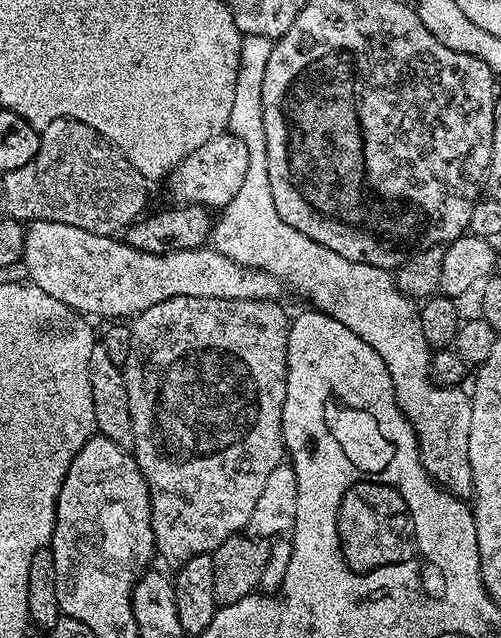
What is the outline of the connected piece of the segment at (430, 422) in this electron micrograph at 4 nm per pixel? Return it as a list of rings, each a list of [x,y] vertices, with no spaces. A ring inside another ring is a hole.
[[[244,35],[241,39],[241,55],[239,56],[239,76],[235,80],[235,101],[231,104],[228,133],[233,134],[247,146],[247,172],[243,176],[243,185],[235,192],[235,200],[227,204],[216,215],[211,231],[211,246],[223,256],[235,260],[250,270],[265,270],[275,276],[286,287],[289,286],[305,298],[310,298],[312,305],[323,314],[329,314],[339,320],[359,340],[363,340],[387,364],[387,372],[391,376],[391,384],[395,388],[395,396],[399,408],[413,425],[417,433],[417,447],[421,453],[421,463],[438,486],[462,500],[468,499],[473,493],[471,480],[471,464],[467,456],[467,440],[471,424],[471,398],[457,386],[435,384],[431,377],[431,348],[423,336],[421,312],[418,303],[407,295],[401,294],[394,282],[394,275],[388,270],[363,264],[355,260],[347,260],[339,256],[339,252],[331,252],[323,244],[311,240],[311,236],[303,236],[291,224],[284,222],[275,212],[275,200],[271,196],[271,180],[267,176],[267,144],[263,132],[263,72],[267,72],[267,59],[271,57],[274,39],[263,36]]]

